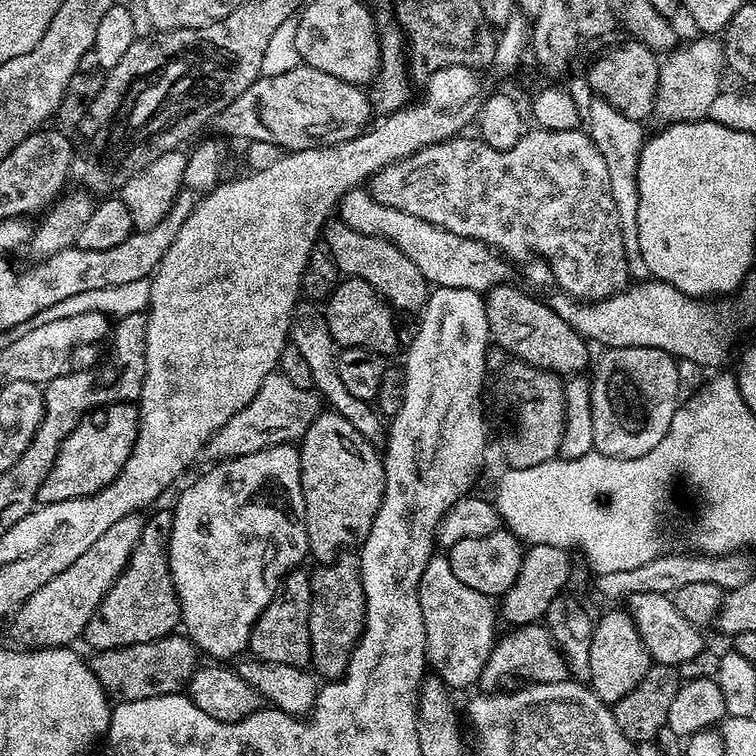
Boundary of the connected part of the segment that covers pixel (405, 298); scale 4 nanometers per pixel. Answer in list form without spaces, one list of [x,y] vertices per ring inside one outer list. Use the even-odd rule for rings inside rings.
[[[339,218],[329,219],[328,223],[325,224],[322,240],[323,243],[331,246],[332,253],[334,254],[334,262],[345,277],[361,276],[366,283],[375,289],[381,298],[392,305],[397,313],[413,312],[413,314],[416,314],[423,309],[430,291],[428,279],[424,277],[422,270],[418,270],[418,266],[414,266],[414,262],[410,262],[410,258],[406,258],[406,254],[398,246],[394,246],[388,240],[383,240],[381,236],[367,236],[366,234],[362,234],[358,230],[346,226],[344,221]]]

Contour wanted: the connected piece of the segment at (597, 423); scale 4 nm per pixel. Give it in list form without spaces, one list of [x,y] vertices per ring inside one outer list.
[[[604,348],[601,353],[596,373],[591,373],[590,376],[594,449],[614,458],[638,458],[642,454],[650,454],[650,450],[654,450],[654,446],[658,446],[658,442],[666,438],[666,430],[670,430],[670,422],[674,422],[674,414],[681,403],[681,365],[677,357],[657,348]]]

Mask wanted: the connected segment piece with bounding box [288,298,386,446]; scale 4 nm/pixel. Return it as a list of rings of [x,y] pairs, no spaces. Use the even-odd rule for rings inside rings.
[[[308,298],[301,299],[297,303],[288,327],[288,338],[302,353],[302,358],[306,358],[306,363],[310,366],[312,388],[322,397],[323,403],[331,411],[346,418],[346,421],[350,422],[372,445],[383,445],[386,440],[386,424],[381,413],[369,401],[354,398],[354,394],[350,394],[350,389],[342,383],[342,377],[338,374],[338,346],[330,334],[330,326],[326,326],[324,309],[319,303]]]

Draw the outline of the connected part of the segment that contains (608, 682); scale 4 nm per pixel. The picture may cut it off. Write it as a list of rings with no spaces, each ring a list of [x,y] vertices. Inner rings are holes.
[[[627,611],[608,612],[595,621],[590,642],[590,674],[587,683],[596,697],[606,705],[613,706],[634,690],[645,677],[654,661],[646,650],[632,617]]]

